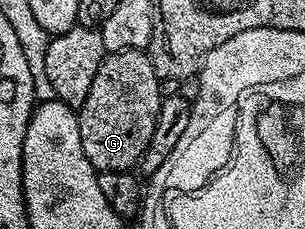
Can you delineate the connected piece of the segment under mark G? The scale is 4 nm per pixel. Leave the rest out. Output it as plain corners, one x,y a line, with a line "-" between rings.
114,51
106,54
105,60
99,65
99,73
95,73
95,81
91,81
91,93
87,93
87,101
77,111
77,120
79,121
79,137
83,141
83,153
91,161
91,165
100,173
103,171
133,171
138,166
151,141
151,133
155,133
155,121
159,117
162,97
159,93
159,83
155,69
151,65
148,54
145,51

